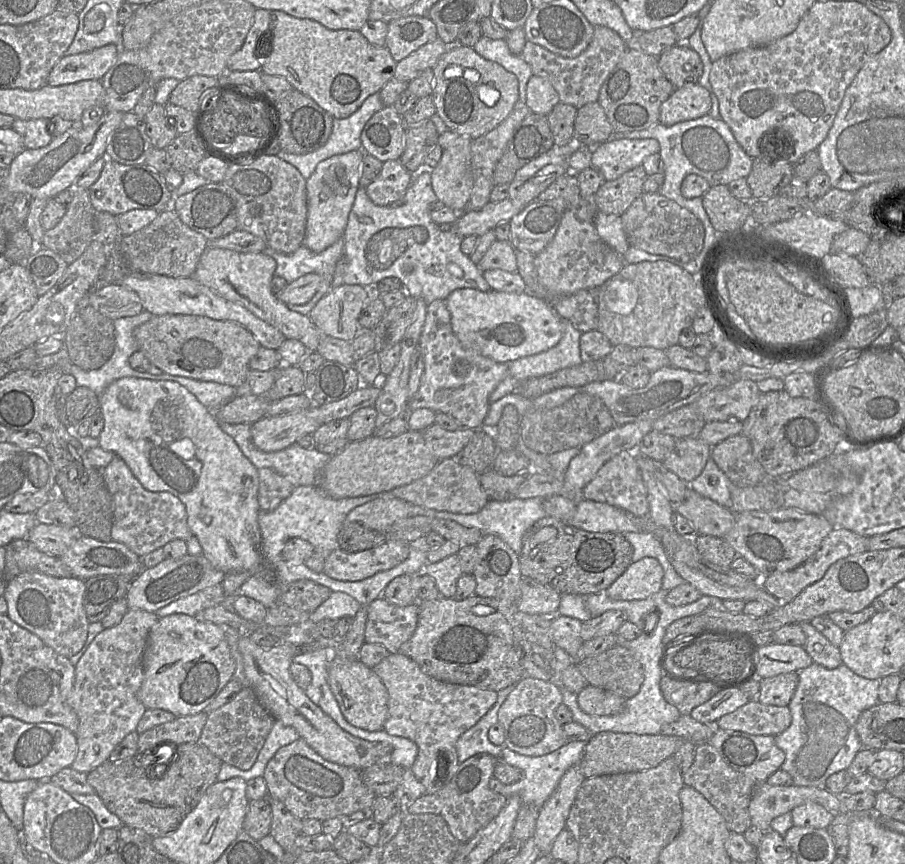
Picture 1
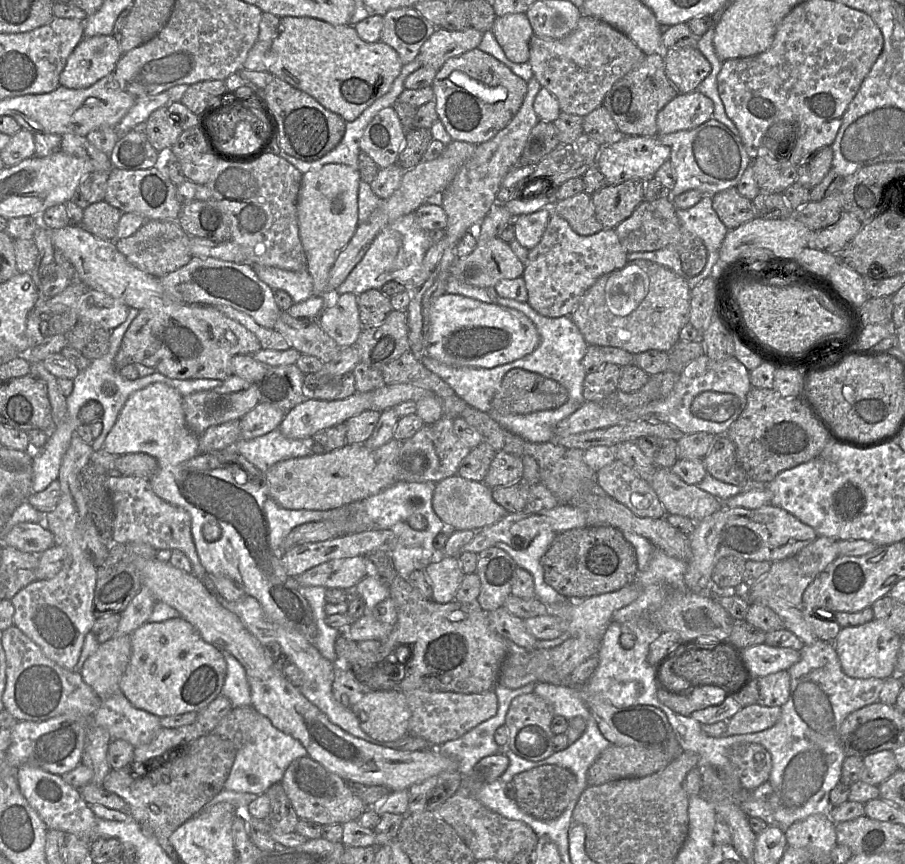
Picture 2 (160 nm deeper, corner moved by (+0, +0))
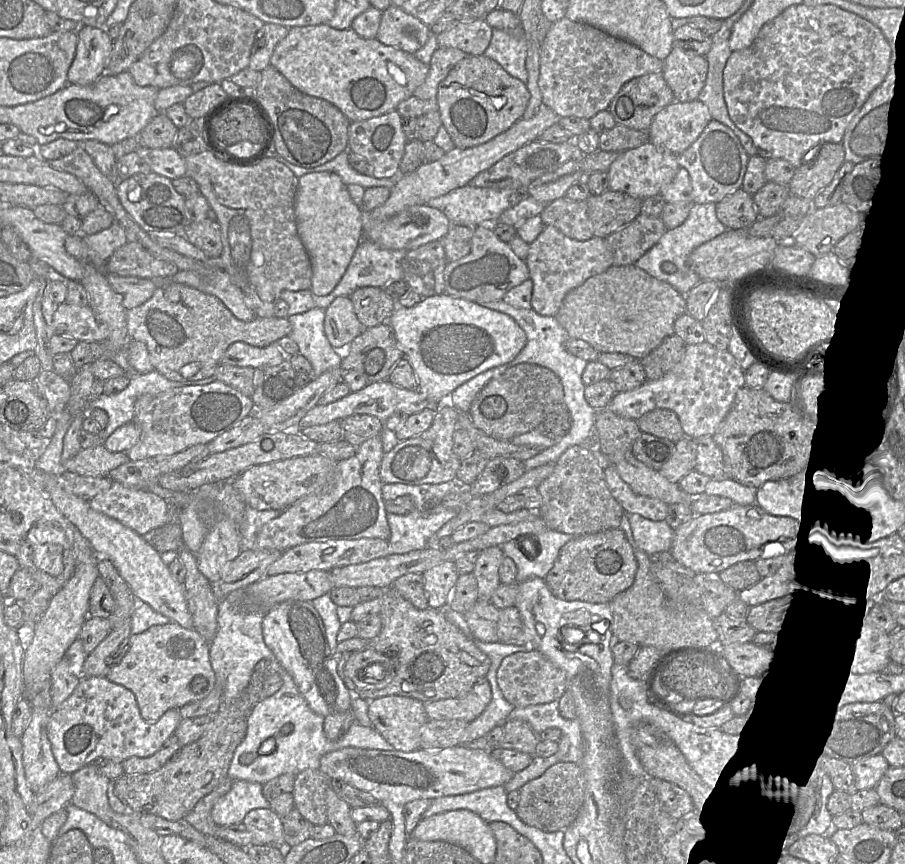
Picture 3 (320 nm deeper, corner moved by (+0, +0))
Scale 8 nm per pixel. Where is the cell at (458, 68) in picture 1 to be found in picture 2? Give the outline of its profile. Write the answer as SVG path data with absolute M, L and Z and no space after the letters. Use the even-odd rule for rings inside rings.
M478 48L448 59L437 70L431 87L438 119L452 140L474 145L502 130L518 112L527 93L526 81Z

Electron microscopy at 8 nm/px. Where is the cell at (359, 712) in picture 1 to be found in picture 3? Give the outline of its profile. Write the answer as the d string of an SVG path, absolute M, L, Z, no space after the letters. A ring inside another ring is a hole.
M391 695L369 701L372 726L395 748L410 752L420 748L420 732L428 721L424 702Z

